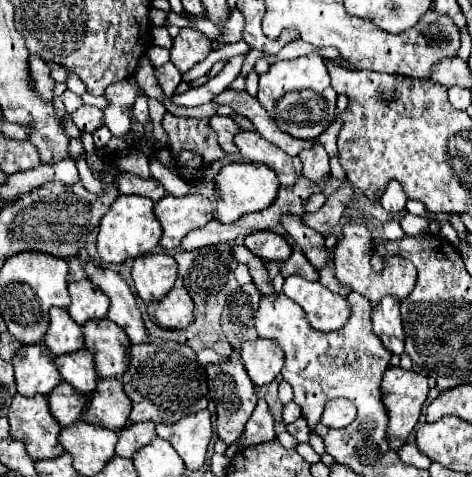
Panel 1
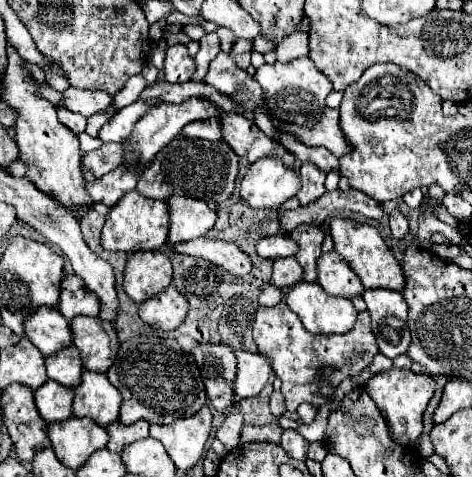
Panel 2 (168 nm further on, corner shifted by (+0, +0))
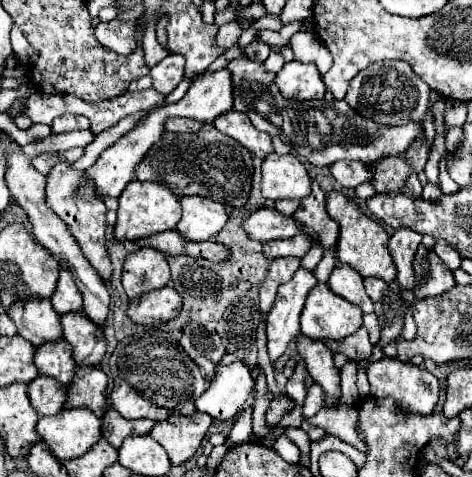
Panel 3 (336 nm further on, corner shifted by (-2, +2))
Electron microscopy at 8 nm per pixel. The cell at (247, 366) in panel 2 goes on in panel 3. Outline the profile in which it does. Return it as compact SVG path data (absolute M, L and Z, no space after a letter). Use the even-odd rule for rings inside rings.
M225 354L223 362L217 366L215 380L195 400L195 406L199 412L207 412L215 420L229 420L243 410L253 388L255 380L251 368L241 360L235 360L235 354Z

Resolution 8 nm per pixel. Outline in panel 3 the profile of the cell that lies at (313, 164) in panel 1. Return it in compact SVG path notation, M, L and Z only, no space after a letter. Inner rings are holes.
M313 180L311 194L301 198L295 218L305 226L305 232L309 236L313 236L313 234L319 236L323 248L335 248L339 226L335 220L329 218L329 214L325 210L325 194L317 180Z

